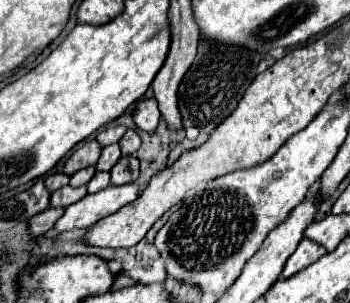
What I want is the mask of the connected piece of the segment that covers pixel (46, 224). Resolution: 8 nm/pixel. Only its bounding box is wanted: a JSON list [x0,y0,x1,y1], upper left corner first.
[29,207,65,237]

